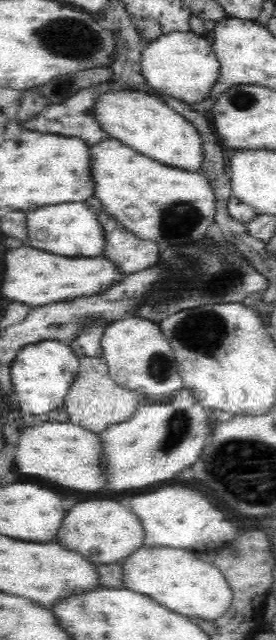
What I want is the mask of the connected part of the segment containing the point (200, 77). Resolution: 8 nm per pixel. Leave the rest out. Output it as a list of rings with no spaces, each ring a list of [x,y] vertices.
[[[169,31],[144,44],[139,55],[141,78],[156,93],[188,104],[203,100],[205,91],[217,79],[219,62],[215,59],[209,40],[189,31]]]

